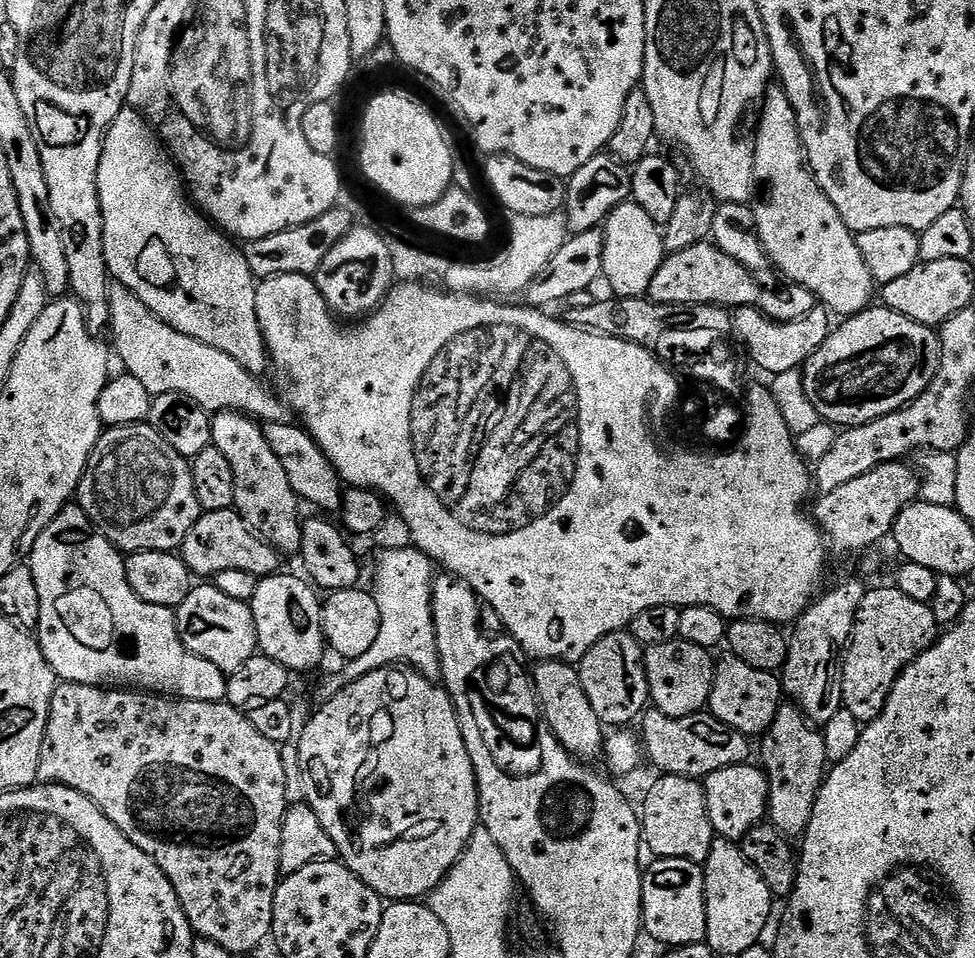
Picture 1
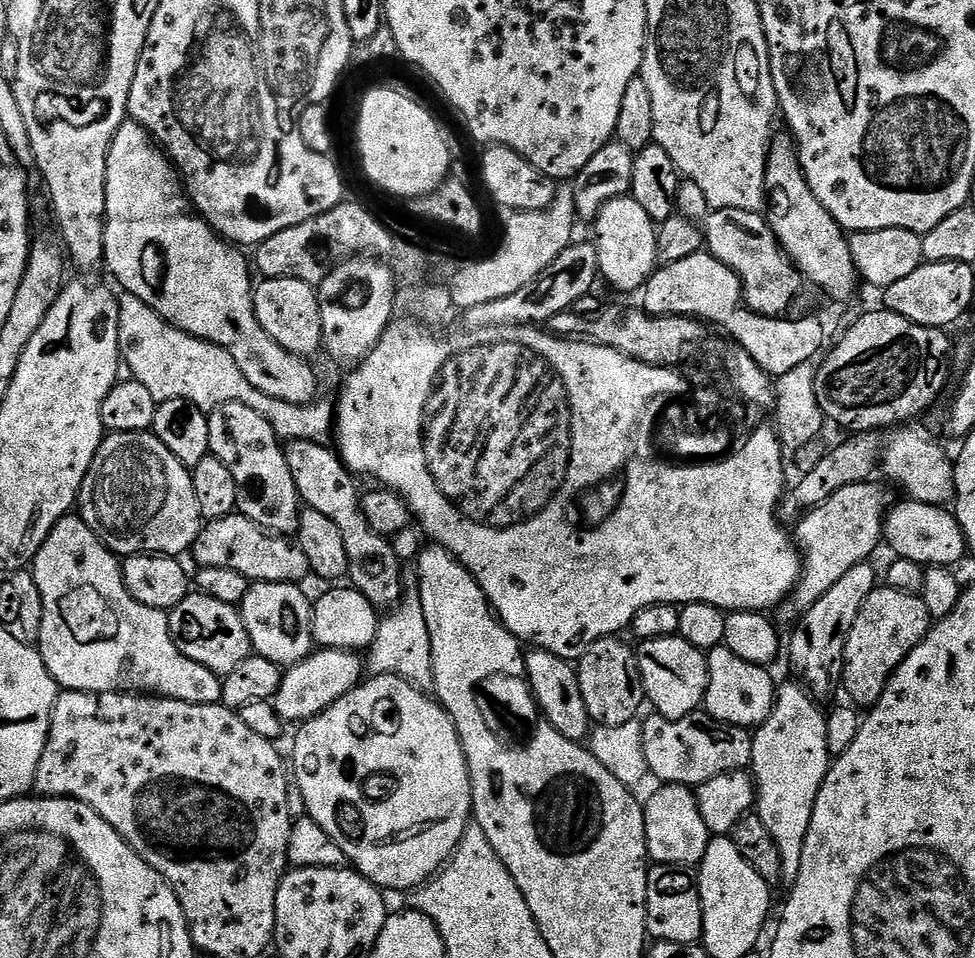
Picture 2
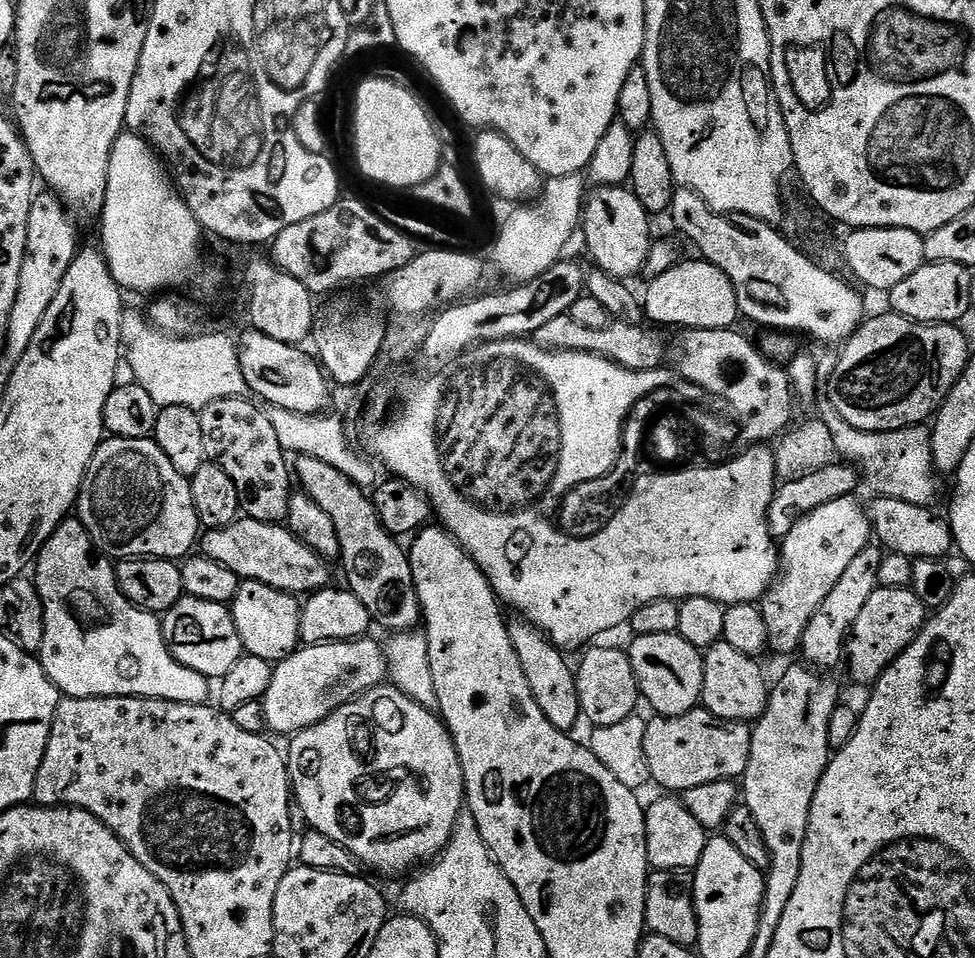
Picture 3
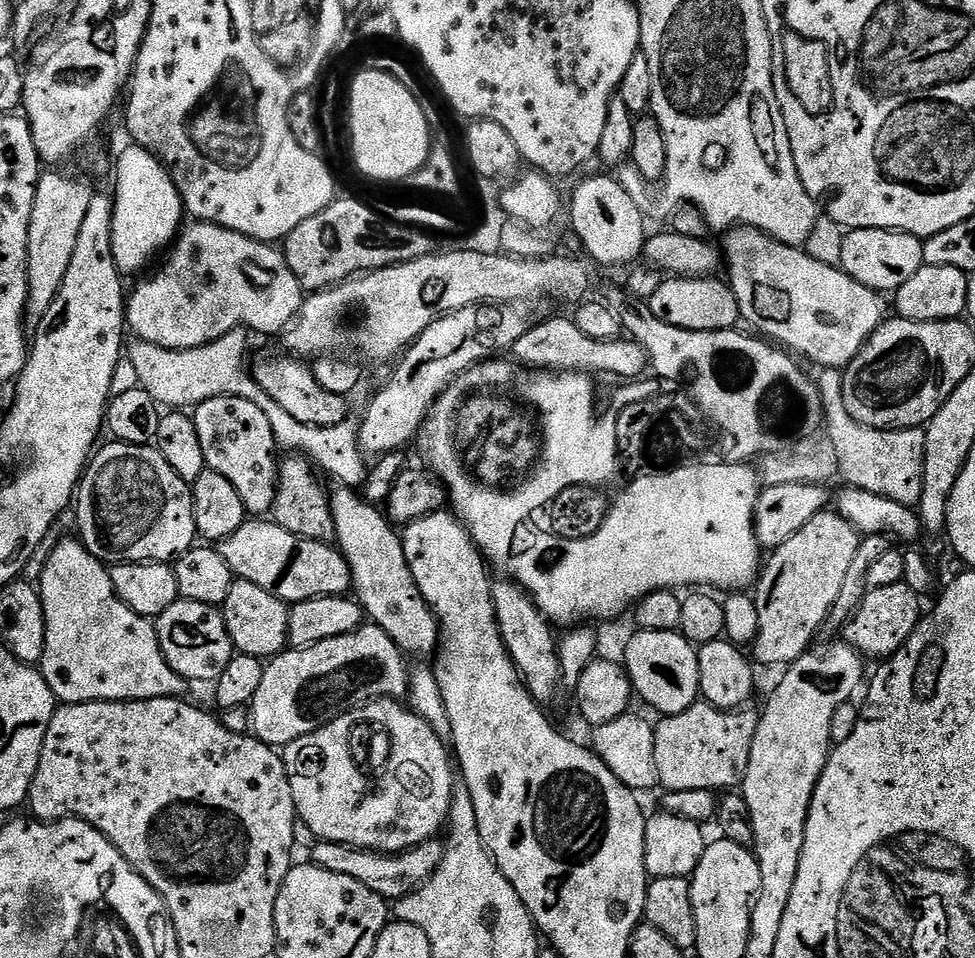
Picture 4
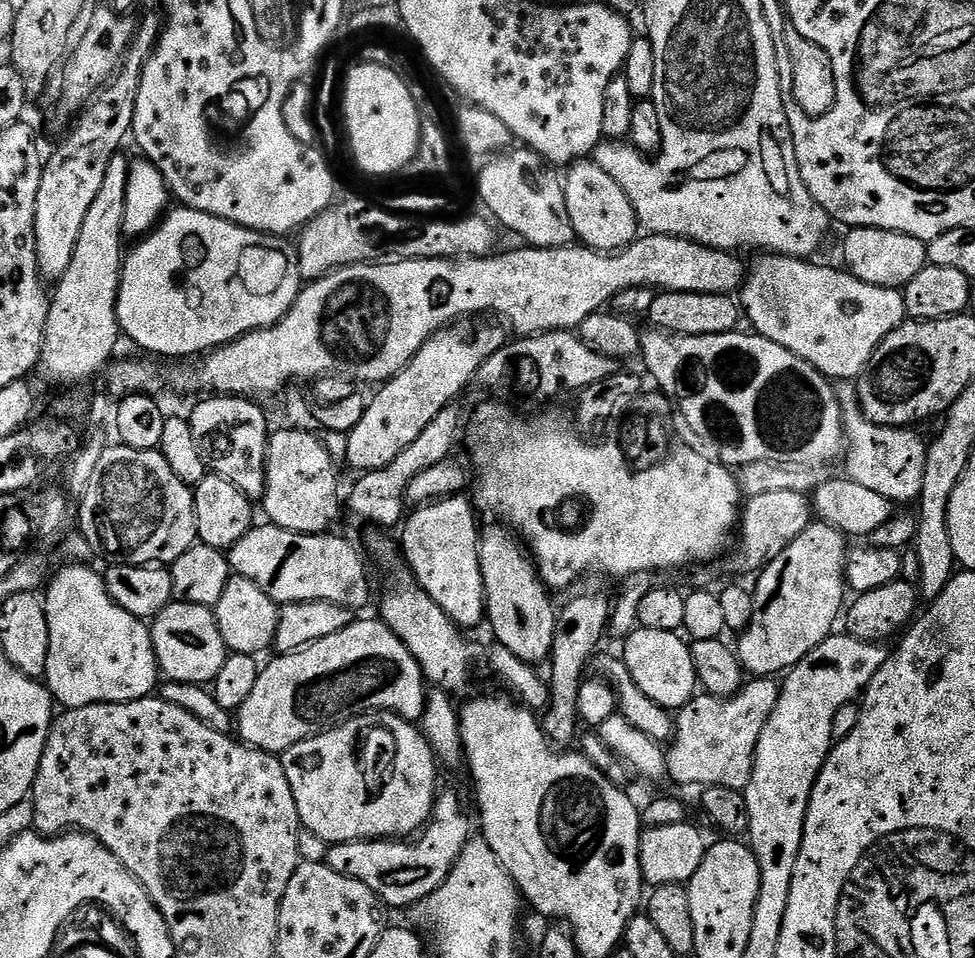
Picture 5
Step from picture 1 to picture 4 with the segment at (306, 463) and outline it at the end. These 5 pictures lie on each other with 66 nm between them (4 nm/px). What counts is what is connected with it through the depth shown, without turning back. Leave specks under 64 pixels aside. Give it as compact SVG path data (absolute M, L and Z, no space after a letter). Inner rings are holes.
M336 486L333 489L330 492L330 499L336 527L335 543L350 566L354 596L363 608L365 617L380 627L398 645L401 652L409 657L428 655L431 657L440 643L440 625L437 624L436 616L430 610L430 606L422 598L414 582L414 574L410 574L401 533L393 527L387 515L377 505L368 503L357 489L343 486Z

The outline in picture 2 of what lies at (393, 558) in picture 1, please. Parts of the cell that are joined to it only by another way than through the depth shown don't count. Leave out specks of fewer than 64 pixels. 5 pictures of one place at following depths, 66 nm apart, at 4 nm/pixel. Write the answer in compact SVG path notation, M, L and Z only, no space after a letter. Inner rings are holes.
M405 591L400 603L381 619L378 634L366 652L366 668L372 674L400 676L420 691L432 692L434 674L430 654L430 630L426 630L426 618L422 614L419 591Z

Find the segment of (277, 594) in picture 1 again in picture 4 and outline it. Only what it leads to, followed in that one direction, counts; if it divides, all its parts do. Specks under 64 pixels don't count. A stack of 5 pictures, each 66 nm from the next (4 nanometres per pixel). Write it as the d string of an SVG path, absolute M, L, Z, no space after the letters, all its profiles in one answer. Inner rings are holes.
M233 579L230 594L226 594L222 605L226 630L232 639L233 649L246 656L271 658L279 656L288 644L289 605L278 599L272 592L254 586L254 582Z

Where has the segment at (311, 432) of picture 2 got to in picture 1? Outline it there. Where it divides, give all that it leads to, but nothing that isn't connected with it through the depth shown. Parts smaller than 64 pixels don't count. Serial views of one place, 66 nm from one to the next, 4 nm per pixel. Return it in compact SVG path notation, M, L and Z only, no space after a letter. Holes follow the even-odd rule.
M113 283L108 290L110 302L110 333L114 352L124 363L123 371L138 378L142 386L154 398L162 394L188 396L210 414L217 412L243 412L246 416L259 418L264 424L283 424L290 412L285 401L271 396L230 354L214 350L159 320L144 303L126 286Z

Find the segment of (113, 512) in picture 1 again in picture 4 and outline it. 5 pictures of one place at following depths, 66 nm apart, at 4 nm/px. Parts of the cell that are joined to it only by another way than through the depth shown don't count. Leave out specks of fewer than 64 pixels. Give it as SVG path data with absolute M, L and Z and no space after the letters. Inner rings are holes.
M108 442L104 449L97 451L89 459L88 467L84 469L78 485L78 491L74 497L74 512L76 508L76 528L79 539L90 554L94 554L99 560L103 560L105 565L115 566L118 564L146 564L149 562L172 562L176 557L184 552L188 552L197 543L198 533L194 522L194 506L192 505L192 490L188 483L174 470L170 470L170 462L162 458L162 454L156 451L155 447L147 444L121 444L119 442Z

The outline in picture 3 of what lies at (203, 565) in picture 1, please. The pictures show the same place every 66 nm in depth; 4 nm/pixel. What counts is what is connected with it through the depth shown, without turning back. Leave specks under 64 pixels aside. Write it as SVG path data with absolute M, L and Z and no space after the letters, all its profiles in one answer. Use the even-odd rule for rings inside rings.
M237 518L225 528L207 529L199 537L199 551L214 562L222 562L226 570L234 570L241 580L262 582L274 590L293 594L311 594L329 587L329 561L323 560L310 550L293 532L289 532L283 523L267 524L247 518Z

